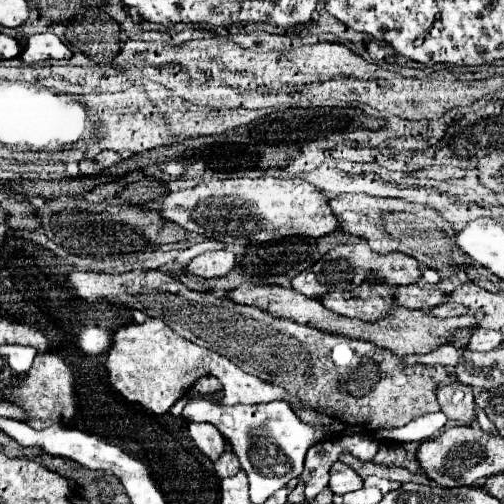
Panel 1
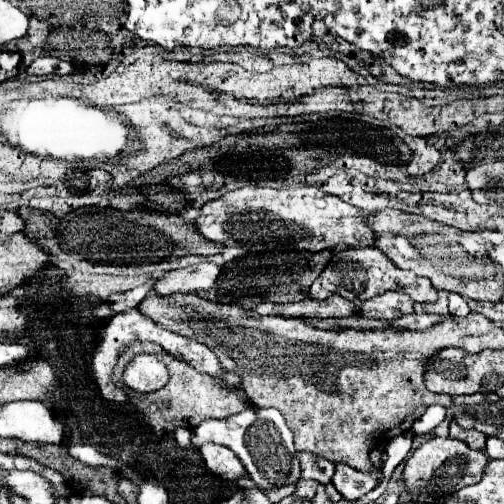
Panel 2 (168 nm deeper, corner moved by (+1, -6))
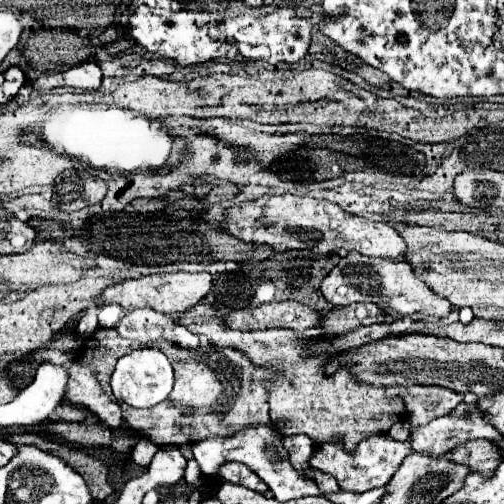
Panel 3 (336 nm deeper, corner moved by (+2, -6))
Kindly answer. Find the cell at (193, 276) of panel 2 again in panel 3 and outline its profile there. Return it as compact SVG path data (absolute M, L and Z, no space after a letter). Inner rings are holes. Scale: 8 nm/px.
M163 272L163 274L151 274L151 276L143 276L137 280L123 280L115 286L109 286L101 296L99 296L99 304L119 304L125 314L133 312L135 308L151 308L163 314L177 314L177 312L185 312L189 308L193 308L199 300L203 300L211 290L211 274L207 272L199 272L199 274L191 274L191 272Z

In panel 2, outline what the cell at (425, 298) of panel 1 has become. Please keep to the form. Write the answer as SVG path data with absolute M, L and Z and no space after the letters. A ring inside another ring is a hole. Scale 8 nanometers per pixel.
M386 292L382 296L374 296L372 300L366 300L360 304L360 314L368 318L380 318L380 320L396 320L404 314L414 312L414 302L404 292Z

